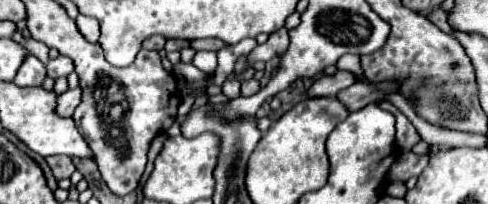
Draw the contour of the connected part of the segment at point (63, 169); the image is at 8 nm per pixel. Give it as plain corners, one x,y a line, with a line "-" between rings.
48,156
44,159
44,164
46,164
48,168
52,168
52,171
50,169
50,172
54,172
56,188
58,188
57,181
70,178
70,176
76,170
71,158
68,156

